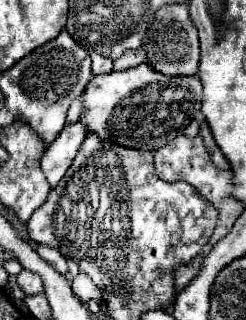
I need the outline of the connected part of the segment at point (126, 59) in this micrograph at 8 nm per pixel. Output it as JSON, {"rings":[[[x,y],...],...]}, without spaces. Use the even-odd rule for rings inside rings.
{"rings":[[[143,48],[127,50],[121,58],[115,60],[115,70],[129,70],[129,68],[135,68],[143,62],[145,62],[145,50]]]}

